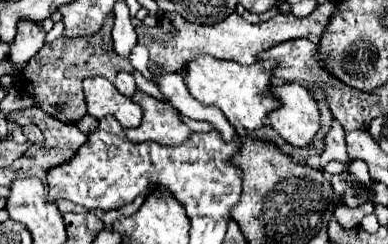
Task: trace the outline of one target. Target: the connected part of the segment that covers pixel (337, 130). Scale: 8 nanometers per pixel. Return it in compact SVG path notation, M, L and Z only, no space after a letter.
M332 119L332 125L330 125L328 133L324 135L322 163L328 163L332 159L342 161L342 163L350 163L350 157L346 153L346 145L344 145L344 129L336 119Z

